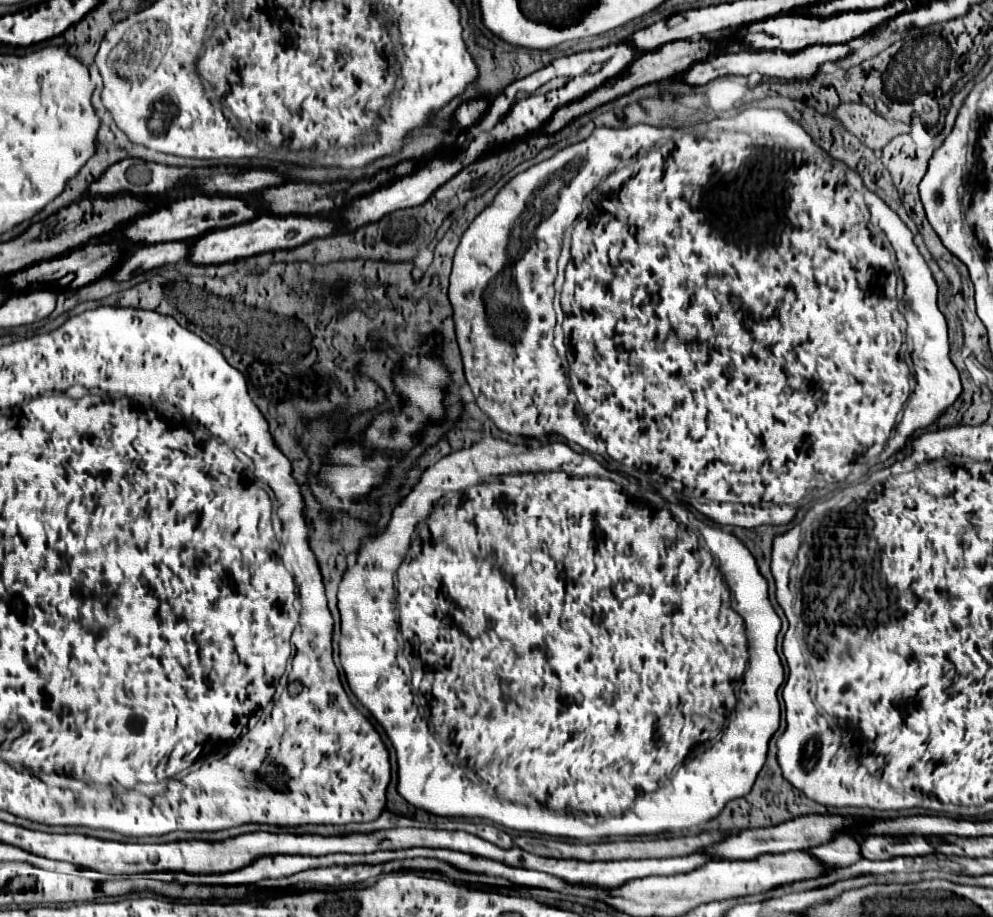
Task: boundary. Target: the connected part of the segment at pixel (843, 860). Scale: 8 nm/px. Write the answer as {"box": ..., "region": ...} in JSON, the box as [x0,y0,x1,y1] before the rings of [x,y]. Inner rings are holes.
{"box":[809,836,863,866],"region":[[[837,836],[835,840],[827,842],[827,844],[821,844],[819,848],[813,848],[809,850],[811,854],[819,856],[819,860],[827,862],[827,864],[833,864],[835,866],[849,866],[849,864],[855,864],[857,860],[861,860],[863,856],[859,856],[859,842],[853,838],[853,836]]]}

